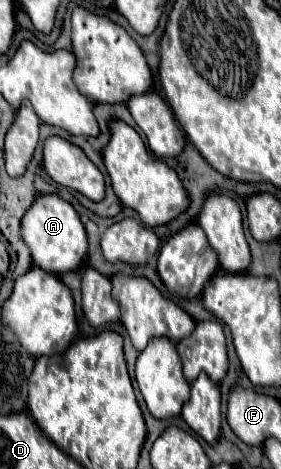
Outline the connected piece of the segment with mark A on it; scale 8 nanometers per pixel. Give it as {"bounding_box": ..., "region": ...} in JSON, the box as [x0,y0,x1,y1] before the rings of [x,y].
{"bounding_box":[20,195,88,275],"region":[[[38,195],[32,203],[32,207],[24,213],[22,225],[20,225],[22,239],[26,241],[34,265],[40,269],[62,275],[66,271],[74,271],[84,263],[88,241],[86,241],[86,229],[74,211],[74,207],[58,197],[58,195]]]}

